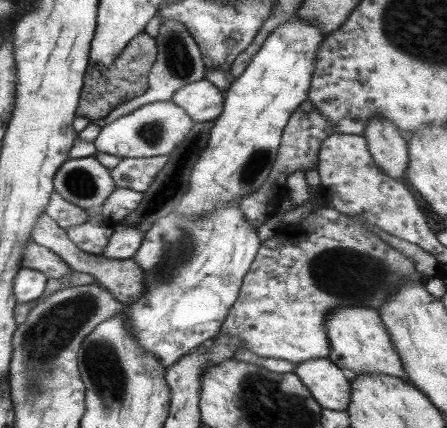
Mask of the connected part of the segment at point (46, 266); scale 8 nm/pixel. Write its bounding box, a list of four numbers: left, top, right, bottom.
[21,241,71,279]

